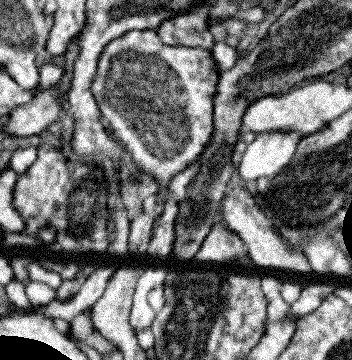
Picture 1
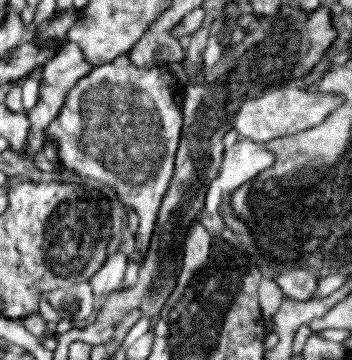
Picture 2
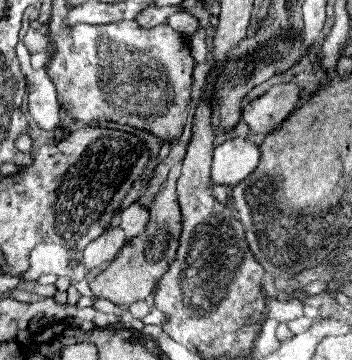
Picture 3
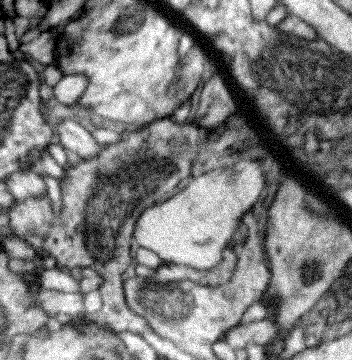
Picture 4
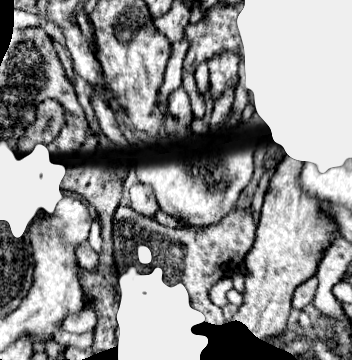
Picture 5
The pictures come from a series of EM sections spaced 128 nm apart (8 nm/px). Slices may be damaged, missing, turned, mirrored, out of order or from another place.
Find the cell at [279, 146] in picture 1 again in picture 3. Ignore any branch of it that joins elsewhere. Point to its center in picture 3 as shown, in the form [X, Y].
[234, 159]

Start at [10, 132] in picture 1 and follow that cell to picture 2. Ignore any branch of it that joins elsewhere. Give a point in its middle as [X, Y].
[60, 74]

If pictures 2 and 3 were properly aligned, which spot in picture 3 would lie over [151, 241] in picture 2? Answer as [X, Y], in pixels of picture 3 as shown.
[157, 196]

